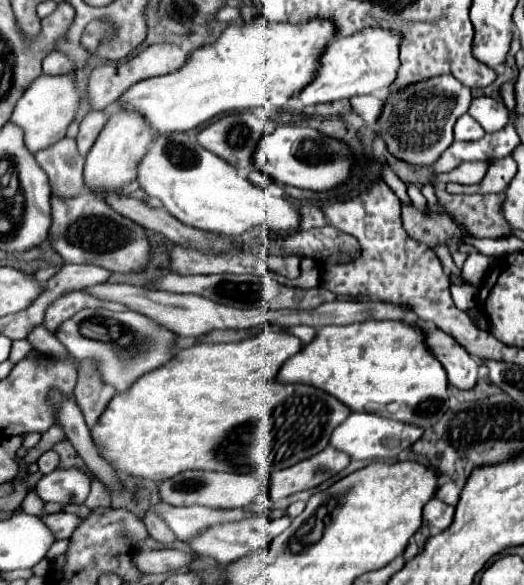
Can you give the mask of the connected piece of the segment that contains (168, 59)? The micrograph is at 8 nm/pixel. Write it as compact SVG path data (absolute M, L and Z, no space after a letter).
M163 42L163 44L153 44L149 48L145 48L143 52L139 52L137 56L129 58L123 64L101 64L97 66L91 76L89 76L89 84L87 84L87 100L91 110L105 110L105 106L113 104L131 84L145 80L145 78L153 78L153 76L163 76L169 72L175 72L179 68L183 68L189 60L189 52L185 52L183 48Z

